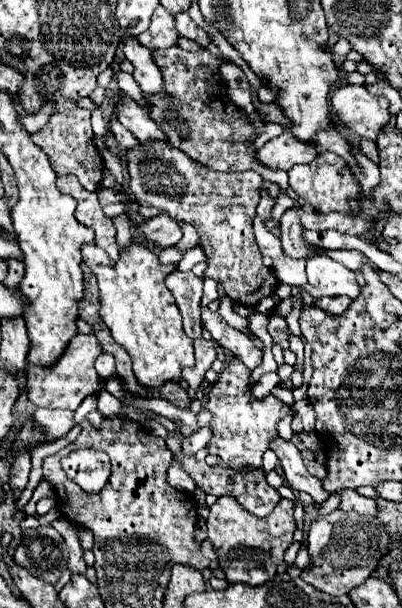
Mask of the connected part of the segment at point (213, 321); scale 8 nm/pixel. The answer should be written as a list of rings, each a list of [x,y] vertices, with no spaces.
[[[207,306],[201,308],[201,322],[205,330],[219,342],[219,346],[231,350],[247,368],[261,364],[261,350],[251,342],[251,338],[235,328],[231,328],[217,312],[211,312]]]

